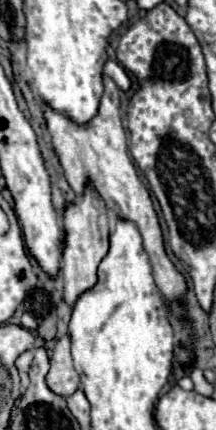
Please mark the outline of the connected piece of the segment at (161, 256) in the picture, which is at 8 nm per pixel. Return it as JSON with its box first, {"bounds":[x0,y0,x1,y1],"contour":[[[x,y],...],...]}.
{"bounds":[41,74,187,312],"contour":[[[103,74],[103,88],[105,90],[103,90],[101,102],[99,102],[99,110],[85,124],[75,124],[71,118],[59,114],[51,106],[41,104],[41,112],[45,116],[47,132],[51,138],[51,148],[55,152],[55,156],[59,158],[63,174],[77,196],[81,196],[81,190],[85,188],[87,178],[89,178],[97,186],[97,190],[103,196],[109,210],[113,210],[117,216],[129,218],[137,224],[137,228],[143,236],[143,248],[151,260],[155,284],[159,286],[163,298],[167,302],[171,302],[171,308],[179,312],[181,306],[177,304],[177,300],[181,300],[181,296],[187,292],[185,278],[181,276],[181,272],[173,266],[173,262],[165,254],[163,234],[161,234],[161,228],[157,222],[157,214],[153,210],[153,202],[149,198],[147,188],[139,180],[133,162],[131,162],[129,148],[127,148],[127,136],[123,130],[121,112],[119,112],[119,88],[107,74]]]}

